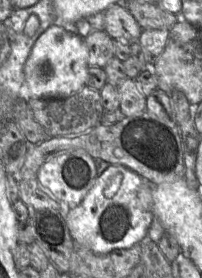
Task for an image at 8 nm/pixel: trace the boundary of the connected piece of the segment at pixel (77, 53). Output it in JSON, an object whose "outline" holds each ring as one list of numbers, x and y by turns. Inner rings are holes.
{"outline":[[55,22,35,42,24,65,24,95,29,101,38,99,61,99,69,97,86,86,89,50,84,38,69,30,69,26]]}

